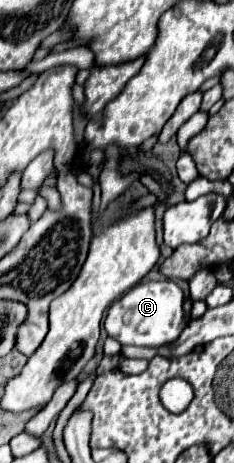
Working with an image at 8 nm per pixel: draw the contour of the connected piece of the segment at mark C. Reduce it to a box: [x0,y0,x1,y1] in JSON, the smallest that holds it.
[105,281,185,347]

